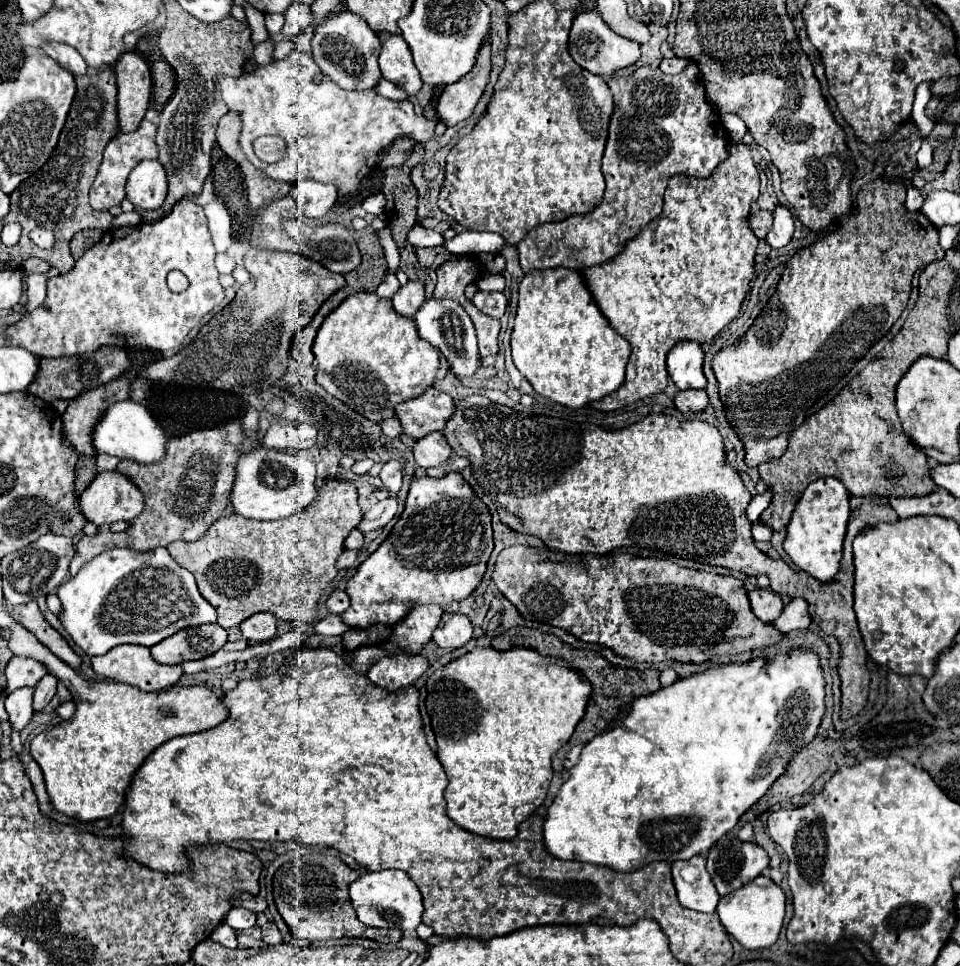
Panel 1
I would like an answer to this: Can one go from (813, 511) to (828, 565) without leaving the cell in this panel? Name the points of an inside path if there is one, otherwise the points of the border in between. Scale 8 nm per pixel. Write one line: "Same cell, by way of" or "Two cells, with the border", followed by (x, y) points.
Same cell, by way of (819, 560)

